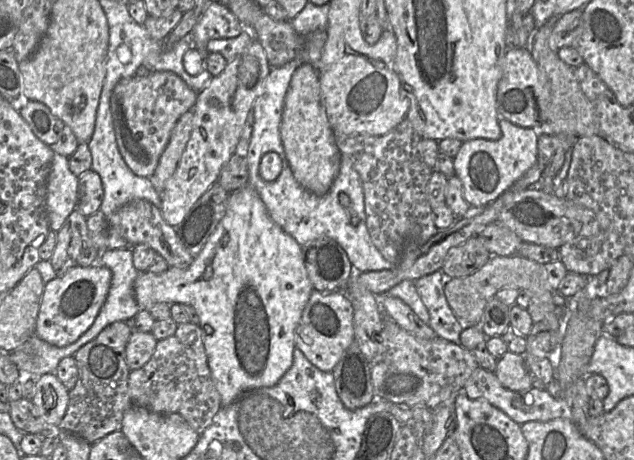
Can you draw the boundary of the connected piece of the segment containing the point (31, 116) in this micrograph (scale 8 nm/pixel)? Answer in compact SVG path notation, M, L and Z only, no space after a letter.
M25 100L19 113L42 142L49 146L57 142L65 124L45 104Z

